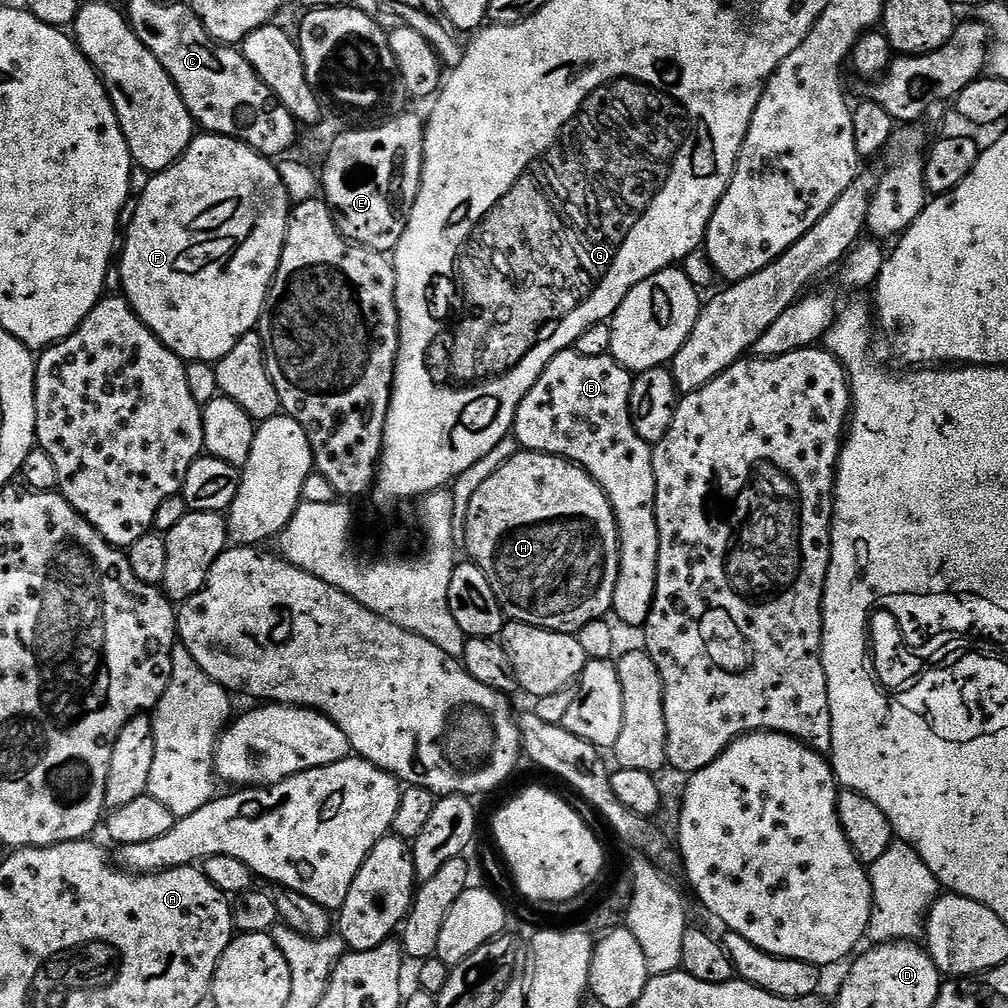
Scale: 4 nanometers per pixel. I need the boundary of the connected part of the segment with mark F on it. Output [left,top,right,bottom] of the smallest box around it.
[118,134,290,362]

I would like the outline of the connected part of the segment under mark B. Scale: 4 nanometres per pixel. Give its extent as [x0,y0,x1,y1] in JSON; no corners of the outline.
[514,350,660,630]

